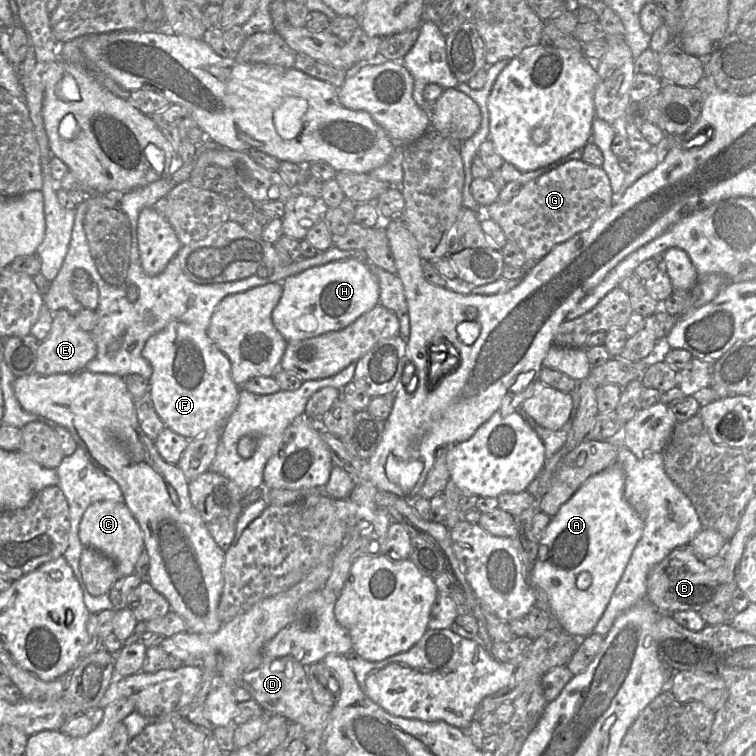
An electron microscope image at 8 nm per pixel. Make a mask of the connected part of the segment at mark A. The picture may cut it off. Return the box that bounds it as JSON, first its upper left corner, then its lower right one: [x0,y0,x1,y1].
[528,464,643,639]

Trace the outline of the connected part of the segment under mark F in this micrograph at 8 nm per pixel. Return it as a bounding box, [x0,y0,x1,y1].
[142,321,240,440]

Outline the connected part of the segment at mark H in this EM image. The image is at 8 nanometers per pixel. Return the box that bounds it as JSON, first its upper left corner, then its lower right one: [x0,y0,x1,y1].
[272,259,379,342]

